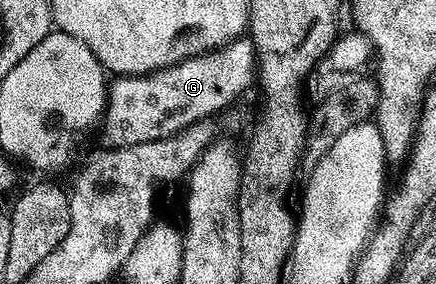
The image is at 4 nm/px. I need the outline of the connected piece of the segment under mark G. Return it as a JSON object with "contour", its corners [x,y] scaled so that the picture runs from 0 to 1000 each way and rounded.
{"contour":[[[569,130],[534,137],[495,180],[452,194],[440,208],[381,236],[372,250],[353,250],[346,264],[291,264],[271,271],[250,296],[243,338],[239,430],[229,465],[243,486],[241,514],[291,518],[294,511],[330,511],[349,496],[383,489],[454,433],[463,415],[486,412],[502,391],[514,391],[544,366],[546,345],[587,292],[587,225],[592,190],[583,183],[583,151]]]}

